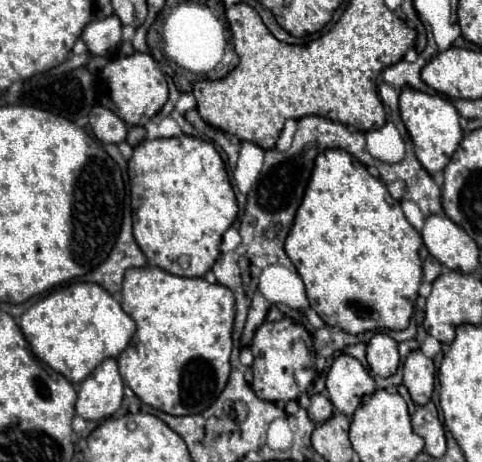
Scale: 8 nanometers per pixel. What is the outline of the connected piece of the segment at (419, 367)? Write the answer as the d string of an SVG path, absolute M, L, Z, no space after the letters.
M415 349L407 355L403 363L403 385L409 389L411 399L417 405L423 405L431 399L435 383L435 365L433 359Z

